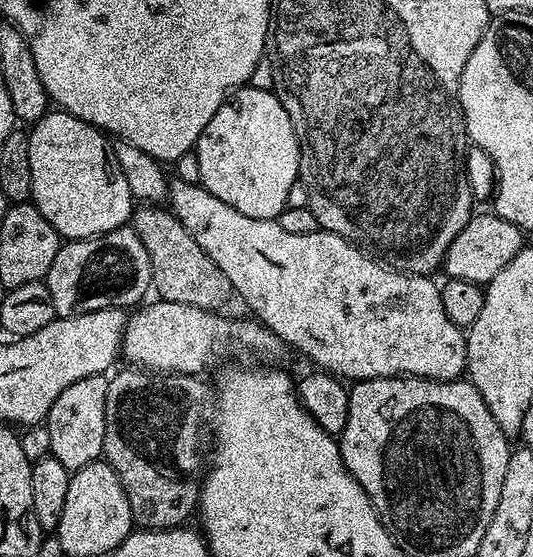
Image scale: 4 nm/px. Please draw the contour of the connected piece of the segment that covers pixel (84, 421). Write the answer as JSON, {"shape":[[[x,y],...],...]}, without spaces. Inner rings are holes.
{"shape":[[[92,375],[83,377],[83,381],[75,381],[55,397],[55,405],[51,405],[49,416],[45,419],[44,425],[51,433],[50,456],[59,461],[69,472],[83,469],[83,465],[98,462],[103,455],[103,437],[105,436],[105,414],[107,413],[107,389],[109,379],[105,375]]]}

